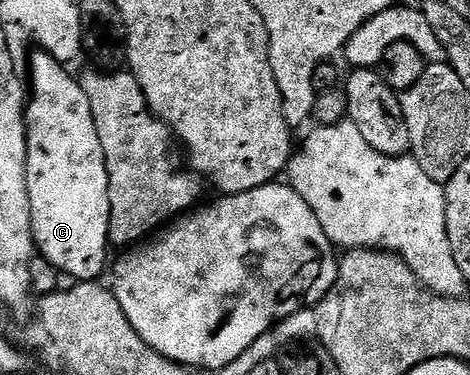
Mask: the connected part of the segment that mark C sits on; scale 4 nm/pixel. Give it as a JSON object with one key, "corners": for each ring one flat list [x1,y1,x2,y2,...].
{"corners":[[43,52,31,55,30,67,32,66,32,86,30,82,30,97,26,102,26,113,24,115,24,129,28,132,28,163,26,164,26,184,30,196,30,216,32,217,32,241,38,254,49,261,56,270,70,272,76,276,79,282,94,282,101,276,100,273,109,265,108,250,108,225,110,224,110,196,108,195,108,173,106,172,106,160,102,156,102,140,98,140,98,128,94,128,94,116,90,112,90,100,82,89,79,81,74,77,67,65,59,62]]}

